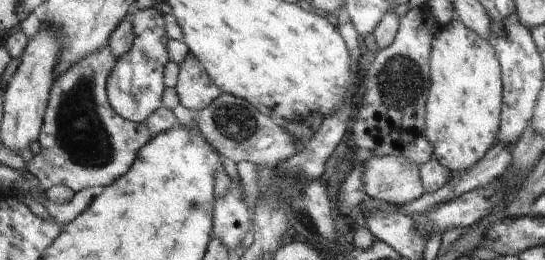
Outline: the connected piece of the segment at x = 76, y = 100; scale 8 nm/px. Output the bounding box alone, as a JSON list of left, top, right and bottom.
[25,43,152,192]

